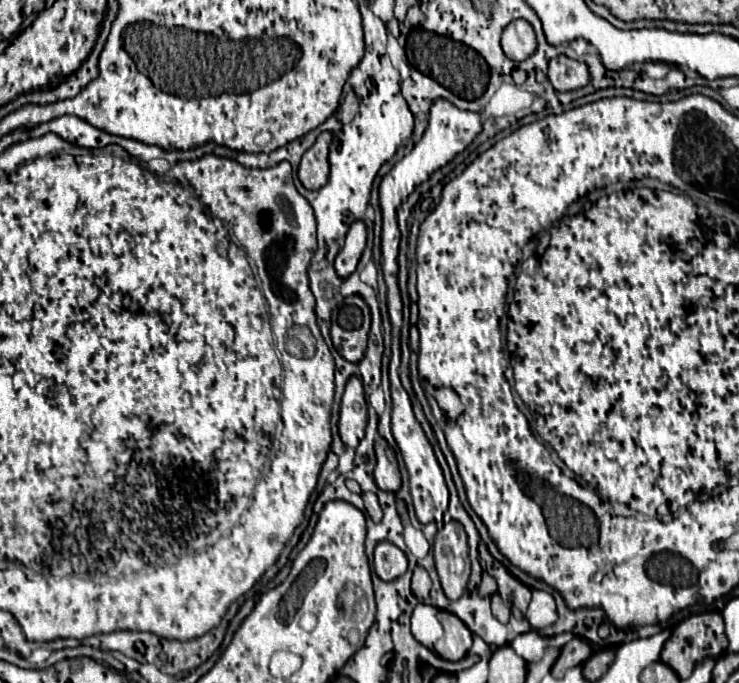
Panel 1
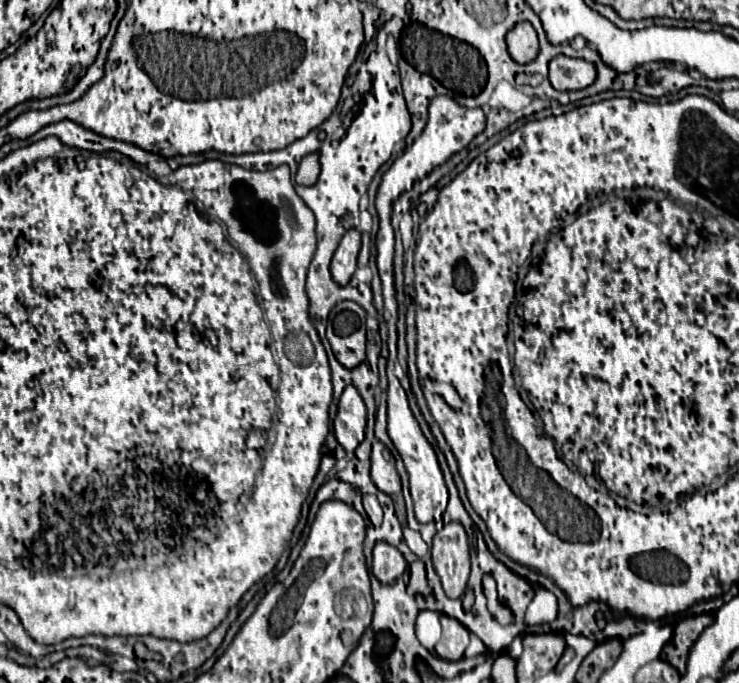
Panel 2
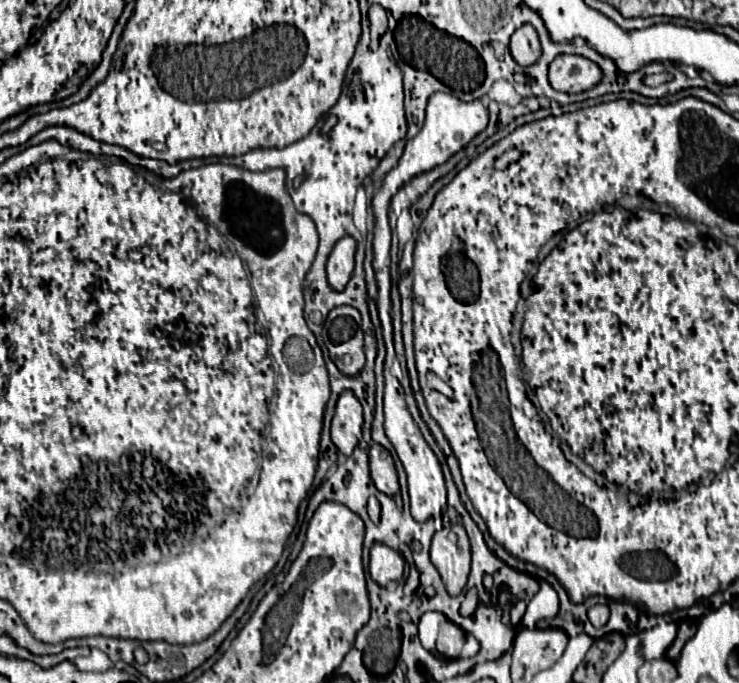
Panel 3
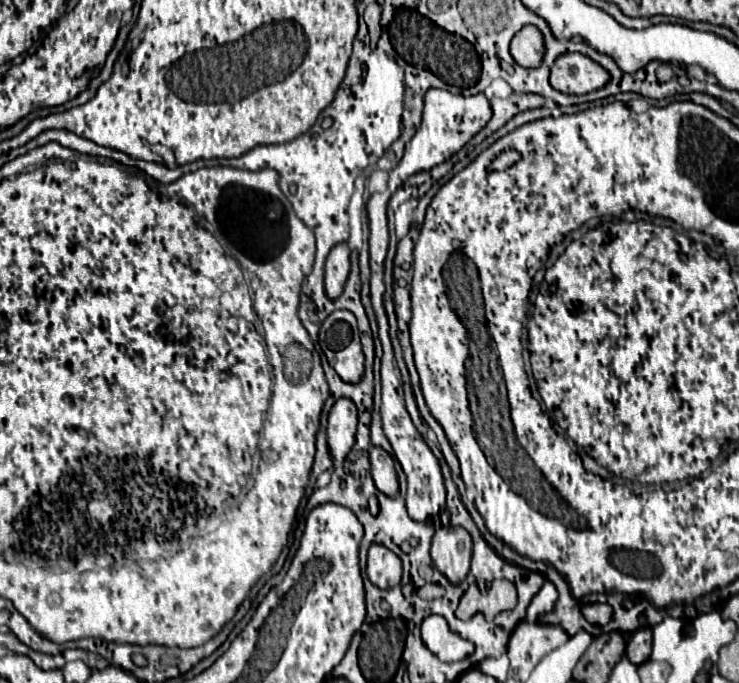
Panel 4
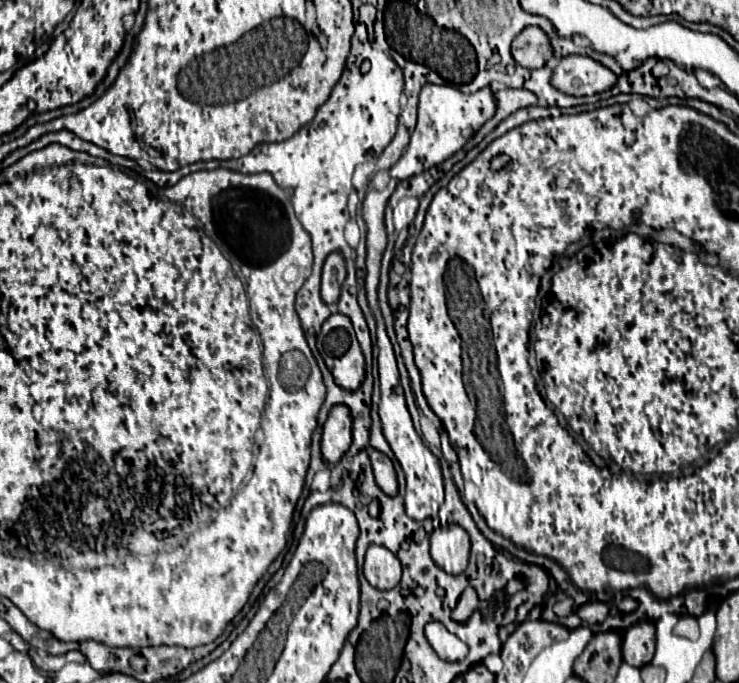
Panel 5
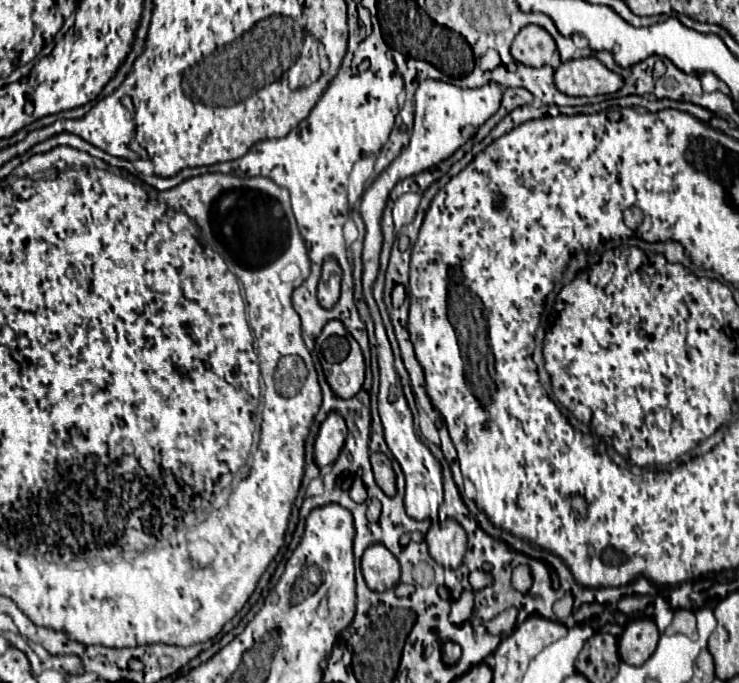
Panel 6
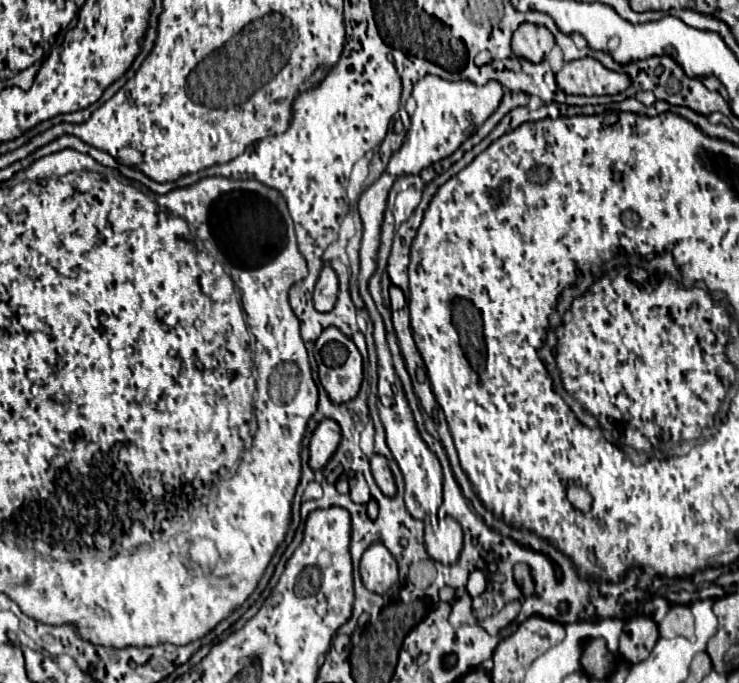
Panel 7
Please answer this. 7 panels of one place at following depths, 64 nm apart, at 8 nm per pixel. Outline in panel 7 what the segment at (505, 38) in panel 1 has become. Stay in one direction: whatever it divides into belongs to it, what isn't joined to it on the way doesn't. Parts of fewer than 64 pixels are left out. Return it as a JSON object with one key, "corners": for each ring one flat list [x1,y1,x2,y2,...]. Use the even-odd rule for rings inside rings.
{"corners":[[522,24,512,36,512,52,532,64,542,62,552,48,554,36,550,34,550,30,538,24]]}

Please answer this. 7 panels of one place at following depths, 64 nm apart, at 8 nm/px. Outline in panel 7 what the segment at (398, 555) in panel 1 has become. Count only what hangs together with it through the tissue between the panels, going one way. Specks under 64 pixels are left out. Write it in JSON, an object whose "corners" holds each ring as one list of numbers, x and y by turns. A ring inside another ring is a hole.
{"corners":[[372,544,360,562,362,582,376,594,386,594,398,582,398,564,384,544]]}

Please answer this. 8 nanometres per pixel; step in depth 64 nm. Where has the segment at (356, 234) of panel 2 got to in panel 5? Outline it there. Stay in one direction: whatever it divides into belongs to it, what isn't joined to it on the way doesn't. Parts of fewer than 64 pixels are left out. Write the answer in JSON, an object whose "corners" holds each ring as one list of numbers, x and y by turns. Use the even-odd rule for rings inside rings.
{"corners":[[332,252,322,268,322,300,326,304,334,304,340,296,340,288,346,276,346,264,344,264,344,256,340,256,340,252]]}

